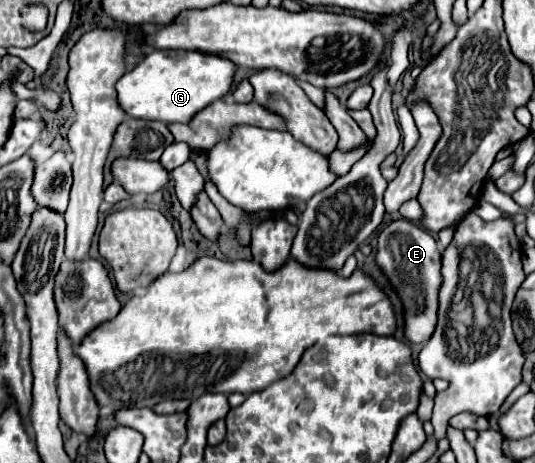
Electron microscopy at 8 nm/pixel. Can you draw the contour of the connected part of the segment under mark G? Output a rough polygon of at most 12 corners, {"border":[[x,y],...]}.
{"border":[[151,51],[117,79],[135,119],[187,123],[229,93],[217,55]]}

